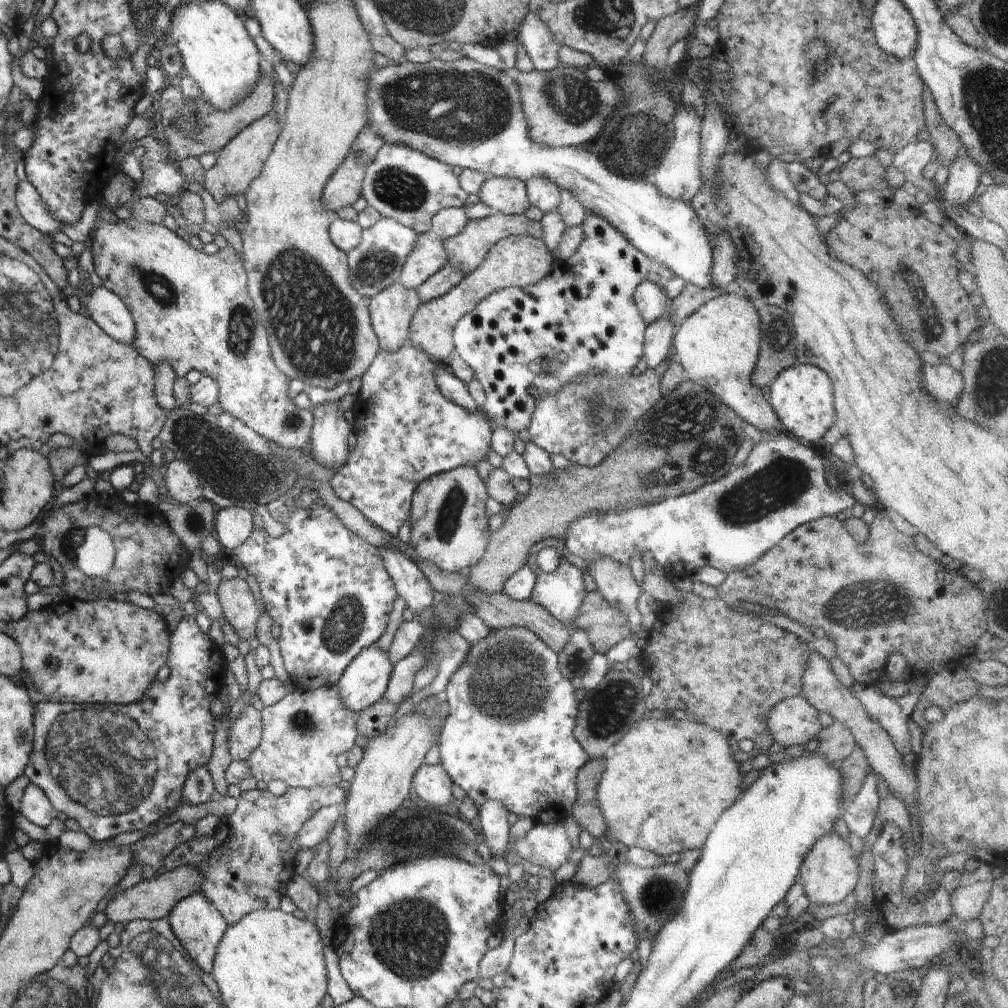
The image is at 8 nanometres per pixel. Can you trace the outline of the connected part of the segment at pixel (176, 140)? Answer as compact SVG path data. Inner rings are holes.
M262 70L254 88L238 104L232 106L230 110L224 110L224 112L212 108L208 104L208 100L203 97L196 98L196 100L184 98L180 86L166 84L156 94L155 109L160 111L162 115L164 143L169 147L172 161L179 162L188 157L199 157L207 152L217 154L244 128L272 112L272 106L275 103L274 86L276 85L272 75L274 73Z

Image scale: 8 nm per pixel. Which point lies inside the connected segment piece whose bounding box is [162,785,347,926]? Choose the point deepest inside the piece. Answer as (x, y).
(245, 868)

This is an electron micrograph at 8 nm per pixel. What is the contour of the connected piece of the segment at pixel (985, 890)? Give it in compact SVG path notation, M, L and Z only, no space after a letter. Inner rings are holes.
M978 881L967 886L958 886L950 895L952 912L955 912L962 926L971 919L979 918L989 902L993 883Z

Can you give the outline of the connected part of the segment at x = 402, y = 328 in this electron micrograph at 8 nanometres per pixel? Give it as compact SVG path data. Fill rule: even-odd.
M399 281L369 299L371 325L381 350L394 352L408 341L408 326L422 300L416 289L404 288Z

